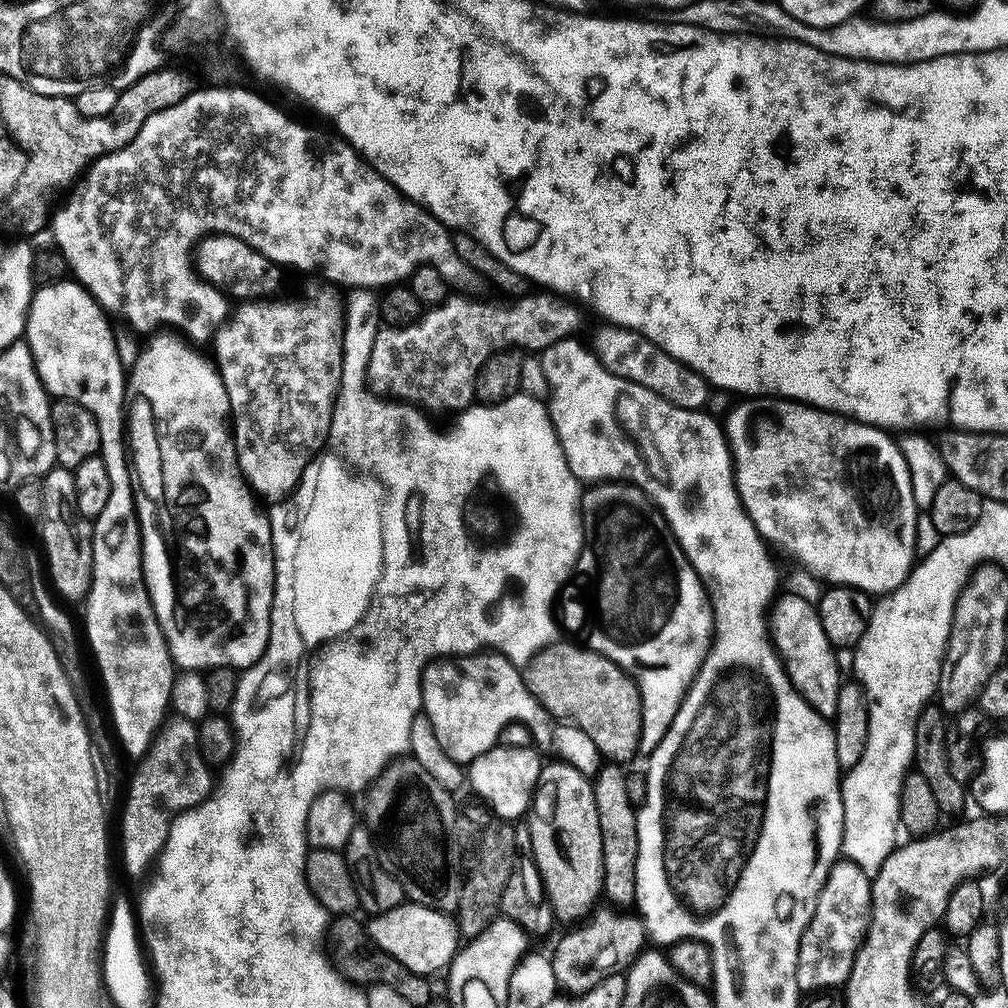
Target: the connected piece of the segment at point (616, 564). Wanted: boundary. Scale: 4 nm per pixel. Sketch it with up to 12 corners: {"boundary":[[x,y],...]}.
{"boundary":[[637,484],[583,489],[588,648],[632,677],[638,752],[712,644],[710,597]]}

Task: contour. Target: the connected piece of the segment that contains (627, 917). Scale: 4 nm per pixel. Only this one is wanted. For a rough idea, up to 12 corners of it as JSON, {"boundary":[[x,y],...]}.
{"boundary":[[597,907],[550,959],[565,993],[623,973],[643,919]]}

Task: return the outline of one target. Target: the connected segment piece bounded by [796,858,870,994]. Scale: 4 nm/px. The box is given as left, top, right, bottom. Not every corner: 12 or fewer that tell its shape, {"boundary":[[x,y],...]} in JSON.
{"boundary":[[837,859],[798,946],[801,993],[843,985],[863,939],[848,888],[870,878]]}

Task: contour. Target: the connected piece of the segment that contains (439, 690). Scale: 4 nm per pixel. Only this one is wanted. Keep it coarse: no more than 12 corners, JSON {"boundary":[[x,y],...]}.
{"boundary":[[499,654],[424,670],[422,712],[467,766],[525,724],[535,747],[595,777],[602,757]]}

